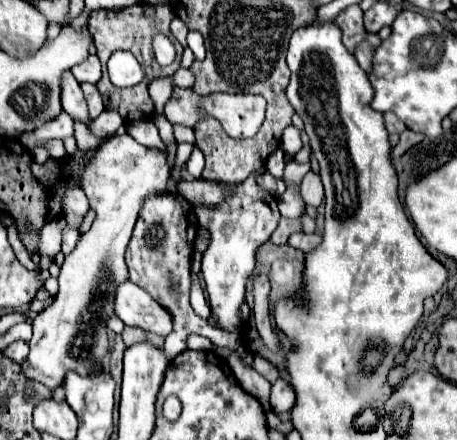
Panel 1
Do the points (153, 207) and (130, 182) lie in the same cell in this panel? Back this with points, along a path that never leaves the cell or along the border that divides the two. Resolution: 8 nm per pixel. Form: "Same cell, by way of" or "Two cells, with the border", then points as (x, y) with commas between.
Two cells, with the border (129, 280), (125, 253), (143, 203), (150, 196), (159, 196), (167, 192)

